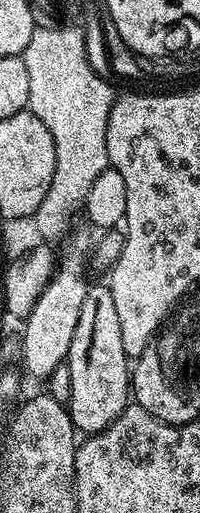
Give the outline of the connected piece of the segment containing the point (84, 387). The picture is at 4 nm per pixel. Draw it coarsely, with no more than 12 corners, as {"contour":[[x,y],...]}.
{"contour":[[109,286],[72,333],[70,419],[102,431],[128,406],[128,356]]}

